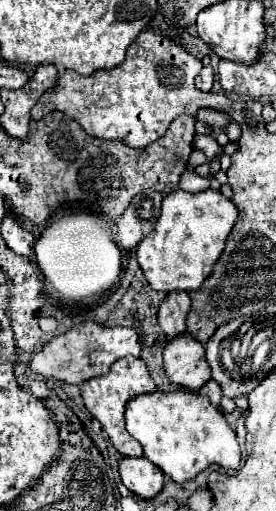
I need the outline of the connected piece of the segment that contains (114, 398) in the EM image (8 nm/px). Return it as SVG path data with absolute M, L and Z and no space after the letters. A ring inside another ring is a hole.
M132 356L116 360L106 374L102 374L98 378L90 378L82 384L82 400L88 408L88 412L100 420L104 432L108 434L114 448L122 456L142 456L140 444L136 444L136 440L132 440L132 436L128 436L128 432L124 428L124 406L136 394L144 394L144 392L152 392L152 390L154 390L154 380L150 378L150 374L146 370L144 360L132 358Z

